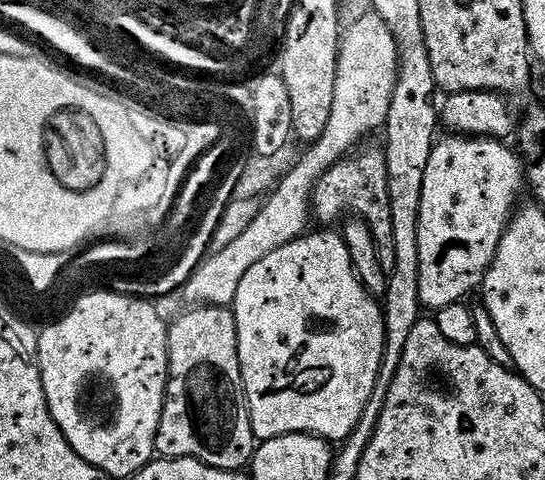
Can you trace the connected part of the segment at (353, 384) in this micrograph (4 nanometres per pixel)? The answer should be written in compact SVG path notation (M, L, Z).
M332 229L316 230L320 231L309 230L294 241L274 249L274 253L266 253L266 257L262 257L262 261L254 261L254 265L250 265L250 269L246 269L242 281L238 281L238 289L230 304L230 310L236 322L238 365L242 373L244 396L250 413L250 429L258 441L286 433L306 433L307 435L318 435L321 439L329 441L343 441L354 429L377 377L384 344L384 313L381 304L360 284L360 278L354 273L343 234L336 232L335 235Z

